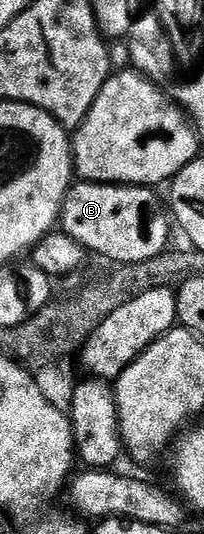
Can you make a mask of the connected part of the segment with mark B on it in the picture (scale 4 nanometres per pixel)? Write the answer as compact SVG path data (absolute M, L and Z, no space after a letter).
M75 182L62 203L62 213L59 215L61 232L73 237L89 252L93 254L96 252L112 260L112 263L116 265L126 266L152 260L169 248L168 241L174 227L165 200L163 198L161 200L151 191L153 190L146 185Z

